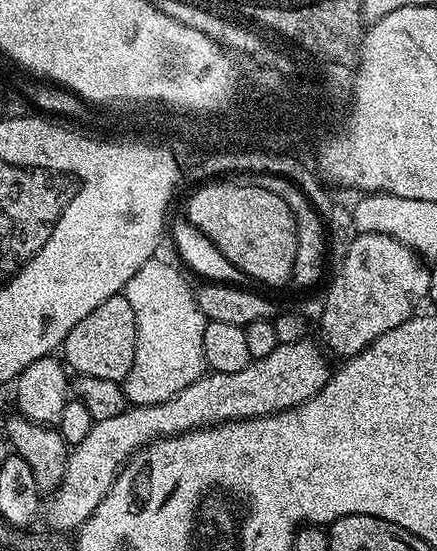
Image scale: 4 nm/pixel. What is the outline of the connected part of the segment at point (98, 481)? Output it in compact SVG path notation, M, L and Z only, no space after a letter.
M308 338L301 342L279 344L277 350L273 350L273 354L268 354L260 360L252 360L245 366L245 370L237 370L237 374L211 372L193 382L185 390L181 390L181 394L165 402L128 406L121 414L117 414L117 418L94 421L89 434L85 434L80 444L70 449L65 466L65 478L61 486L50 493L42 505L41 516L42 519L47 519L46 527L52 532L74 533L86 522L89 514L97 510L97 506L113 486L123 465L140 448L146 448L155 440L161 440L165 436L179 436L182 432L191 432L195 428L210 428L212 424L226 424L228 420L254 420L257 416L273 416L277 412L284 412L313 399L333 375L332 369L330 367L327 369L327 364L323 361L324 349L318 343L315 345L313 340Z

